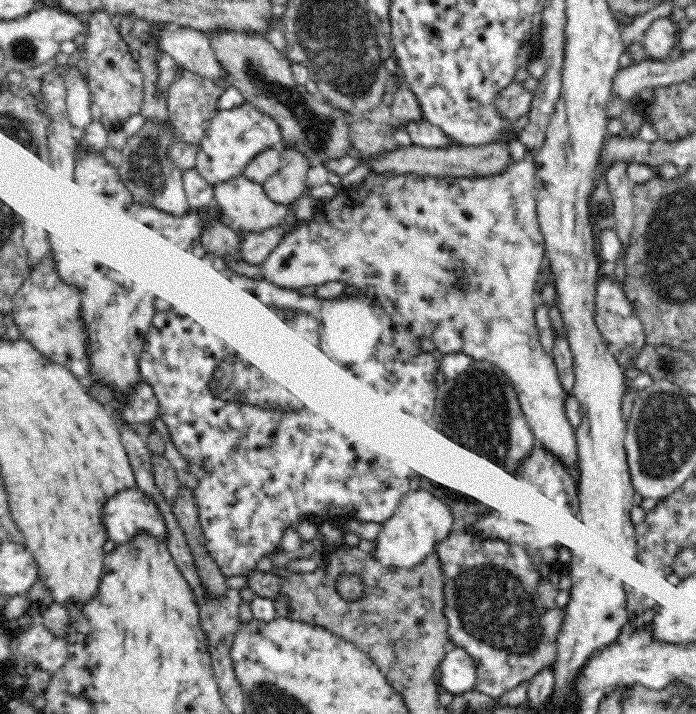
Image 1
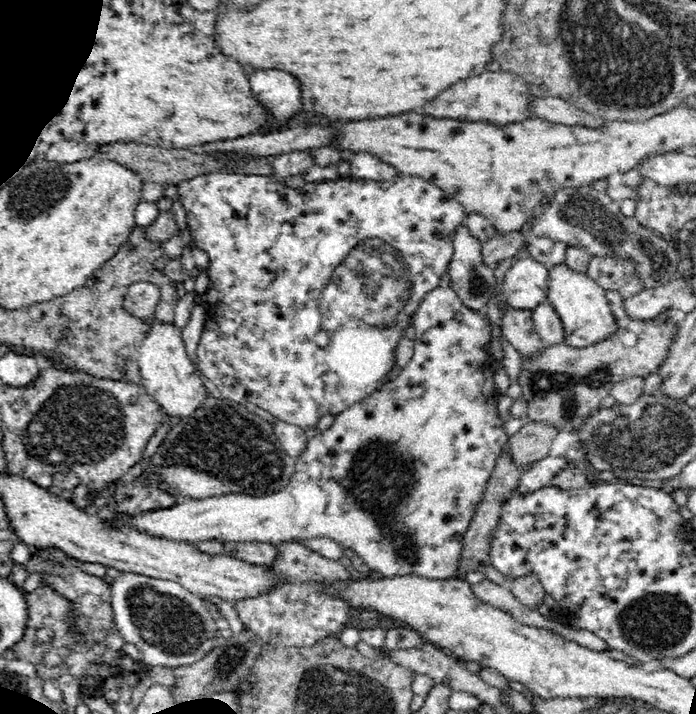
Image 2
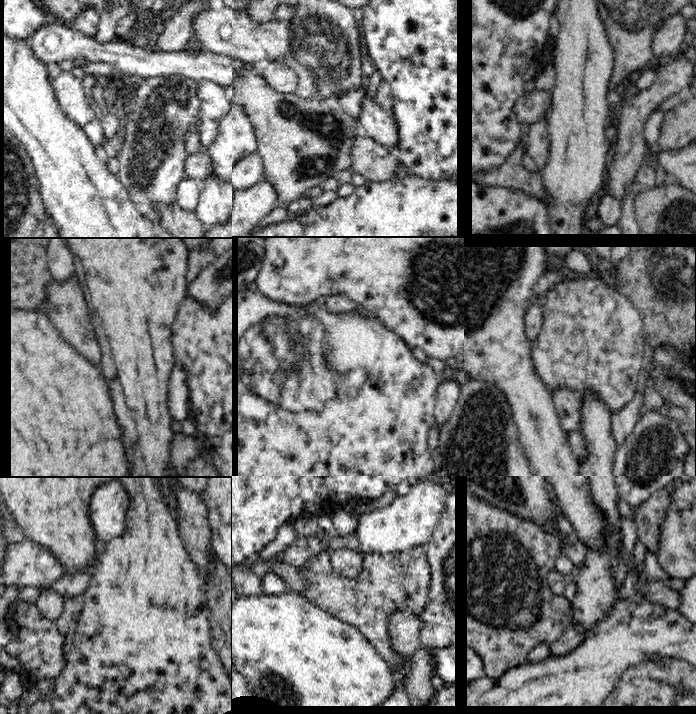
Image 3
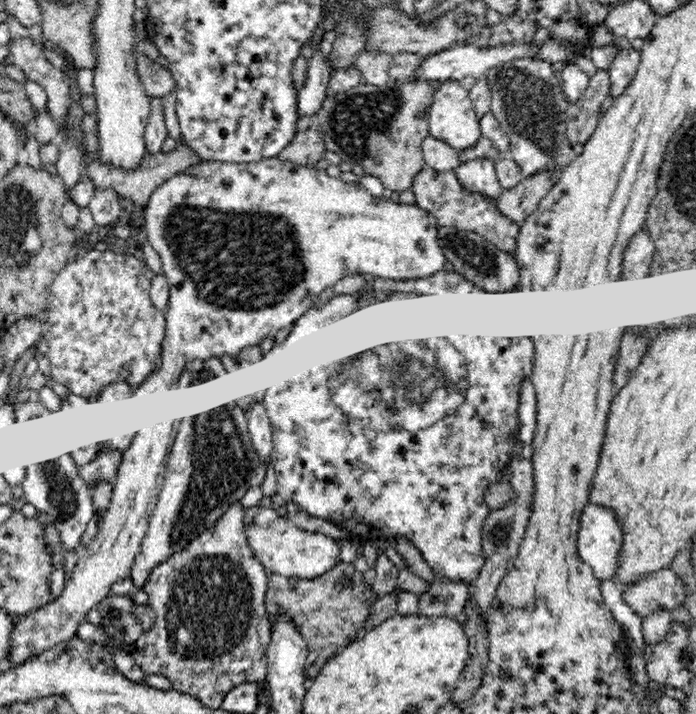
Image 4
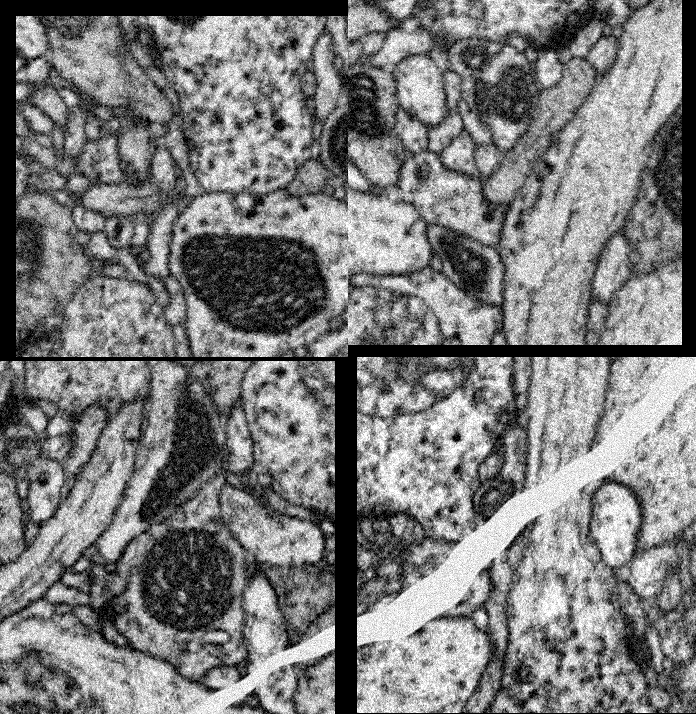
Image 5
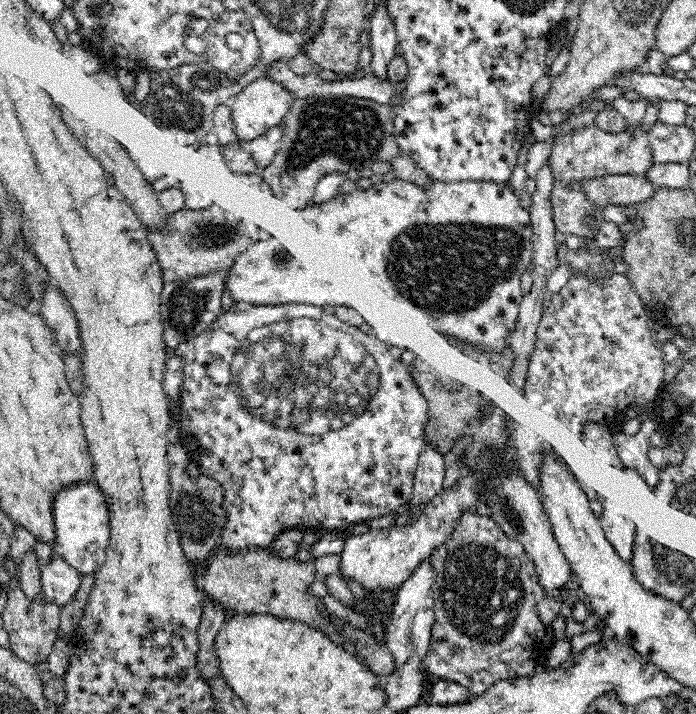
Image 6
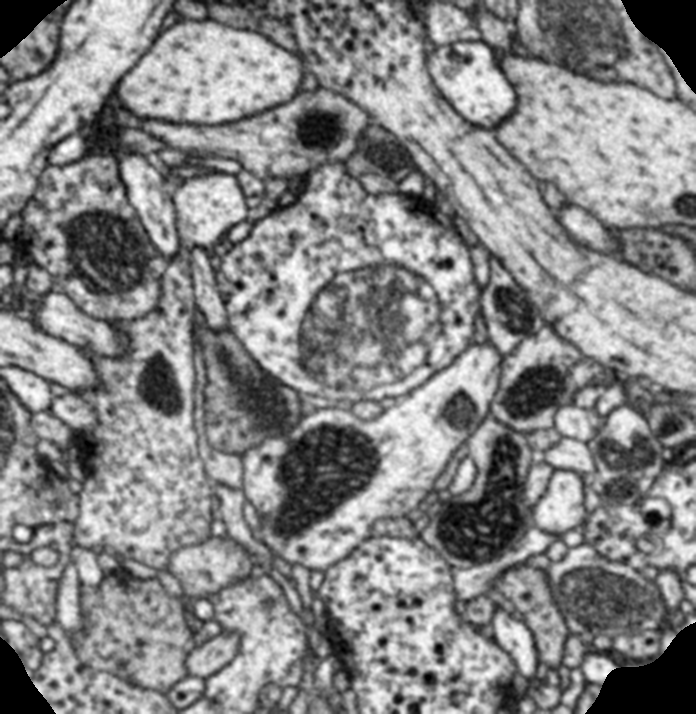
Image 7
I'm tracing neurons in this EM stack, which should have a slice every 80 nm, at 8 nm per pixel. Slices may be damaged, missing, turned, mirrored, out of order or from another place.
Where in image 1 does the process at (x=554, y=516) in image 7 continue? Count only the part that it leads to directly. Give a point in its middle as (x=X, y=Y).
(x=235, y=135)

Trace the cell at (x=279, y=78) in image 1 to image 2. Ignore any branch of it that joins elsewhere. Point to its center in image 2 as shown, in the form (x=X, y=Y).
(x=563, y=385)

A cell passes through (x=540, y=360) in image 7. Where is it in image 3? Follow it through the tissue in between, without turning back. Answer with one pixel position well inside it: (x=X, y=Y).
(x=248, y=207)

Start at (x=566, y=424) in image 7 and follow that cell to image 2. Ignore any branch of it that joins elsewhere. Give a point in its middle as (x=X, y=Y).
(x=524, y=287)

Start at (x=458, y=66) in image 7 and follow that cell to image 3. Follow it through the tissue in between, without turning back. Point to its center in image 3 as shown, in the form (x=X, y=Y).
(x=109, y=509)

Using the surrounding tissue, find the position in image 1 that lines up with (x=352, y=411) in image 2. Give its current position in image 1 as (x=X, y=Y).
(x=408, y=320)

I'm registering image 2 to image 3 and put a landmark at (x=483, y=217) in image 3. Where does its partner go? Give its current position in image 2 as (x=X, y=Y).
(x=436, y=520)

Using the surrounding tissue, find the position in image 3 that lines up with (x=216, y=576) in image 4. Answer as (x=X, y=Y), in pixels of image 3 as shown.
(x=486, y=548)

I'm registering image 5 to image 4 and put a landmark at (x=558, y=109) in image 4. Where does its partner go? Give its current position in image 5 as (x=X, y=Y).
(x=535, y=96)

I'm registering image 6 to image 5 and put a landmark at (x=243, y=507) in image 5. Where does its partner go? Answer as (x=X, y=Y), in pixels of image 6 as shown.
(x=429, y=518)

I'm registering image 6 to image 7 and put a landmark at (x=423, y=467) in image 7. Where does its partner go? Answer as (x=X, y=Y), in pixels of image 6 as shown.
(x=360, y=211)

